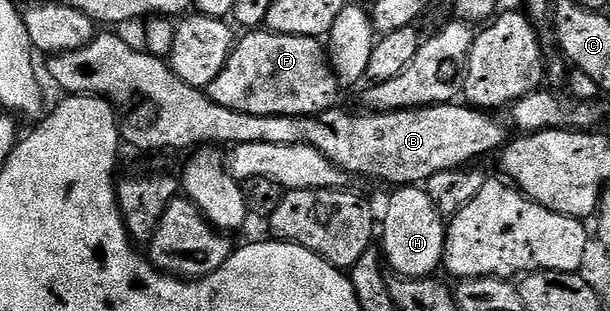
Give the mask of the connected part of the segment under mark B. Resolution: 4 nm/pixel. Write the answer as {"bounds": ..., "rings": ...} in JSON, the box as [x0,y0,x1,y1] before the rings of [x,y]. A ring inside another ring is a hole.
{"bounds":[47,30,508,186],"rings":[[[103,30],[96,35],[94,40],[90,40],[85,46],[81,46],[75,50],[68,52],[57,52],[50,57],[51,60],[47,64],[47,72],[51,75],[51,80],[59,88],[64,88],[64,93],[73,96],[102,96],[108,104],[116,109],[127,111],[127,121],[124,119],[121,124],[121,140],[124,145],[127,144],[131,148],[140,148],[143,152],[155,152],[158,148],[172,148],[175,152],[183,152],[186,148],[194,149],[196,146],[234,146],[237,144],[248,144],[249,142],[273,142],[277,146],[289,146],[290,144],[304,144],[305,146],[313,146],[313,150],[321,150],[321,154],[325,154],[325,158],[329,158],[329,162],[333,162],[341,171],[350,174],[352,177],[364,176],[367,180],[380,180],[383,184],[391,184],[390,186],[419,186],[429,178],[433,178],[433,174],[441,174],[441,170],[453,170],[470,165],[478,156],[487,156],[490,152],[498,153],[500,149],[508,143],[507,128],[498,120],[498,115],[492,114],[487,110],[472,108],[463,102],[454,104],[431,104],[428,108],[406,108],[400,112],[373,112],[370,110],[362,110],[363,112],[346,112],[342,106],[330,108],[329,111],[321,113],[320,116],[258,116],[257,114],[240,114],[237,110],[229,110],[225,106],[217,106],[217,102],[213,102],[213,98],[207,96],[206,91],[189,86],[189,82],[185,82],[181,78],[177,78],[177,74],[169,67],[168,61],[162,56],[155,56],[153,53],[144,50],[142,47],[134,48],[127,40],[122,40],[118,36],[118,31]]]}

